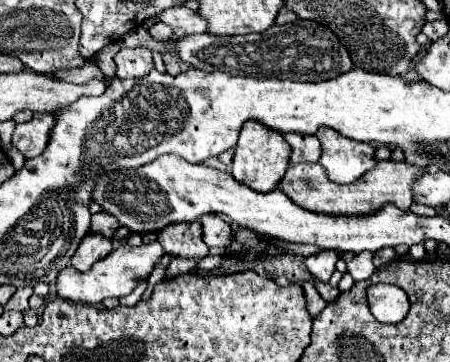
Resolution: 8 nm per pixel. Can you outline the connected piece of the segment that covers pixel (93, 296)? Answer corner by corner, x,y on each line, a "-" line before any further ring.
158,242
142,244
138,248
122,244
120,248
112,250
104,260
96,262
88,272
78,272
72,266
64,268
56,282
58,296
64,300
70,300
70,302
84,302
84,304
98,304
110,296
114,296
114,298
128,296
142,280
150,278
150,274
154,272
154,268
162,256
164,256
164,248

